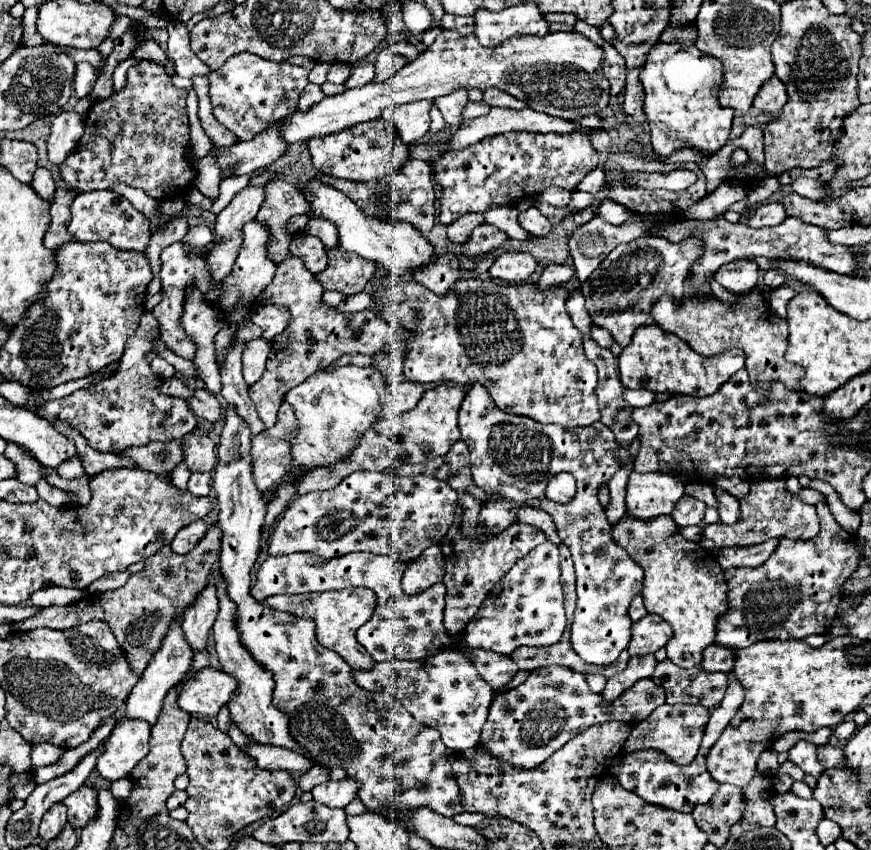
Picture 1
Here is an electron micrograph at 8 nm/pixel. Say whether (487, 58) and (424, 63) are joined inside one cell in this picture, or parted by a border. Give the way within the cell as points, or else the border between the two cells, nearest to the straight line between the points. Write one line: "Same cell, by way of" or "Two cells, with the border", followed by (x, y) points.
Same cell, by way of (459, 71)

